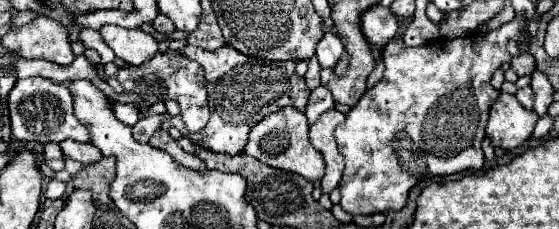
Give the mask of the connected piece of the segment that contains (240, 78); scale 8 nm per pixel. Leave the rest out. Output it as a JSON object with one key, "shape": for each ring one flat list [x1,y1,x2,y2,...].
{"shape":[[184,46,182,54,202,64,206,72,206,82,208,82,206,88,208,88,208,102,210,102,212,116,206,128,200,132,188,132,180,116,174,116,170,124,176,126,184,136,188,136,198,146,204,146,212,152,224,152,234,156,244,150,250,128,256,122,260,122,266,114,276,112,284,106,294,106,300,112,306,110,310,88,306,86,304,78,300,78,294,72,294,66,296,66,294,60,266,66,262,60,248,58,230,46,222,46,220,50,214,50,214,52,202,50,198,46]]}

